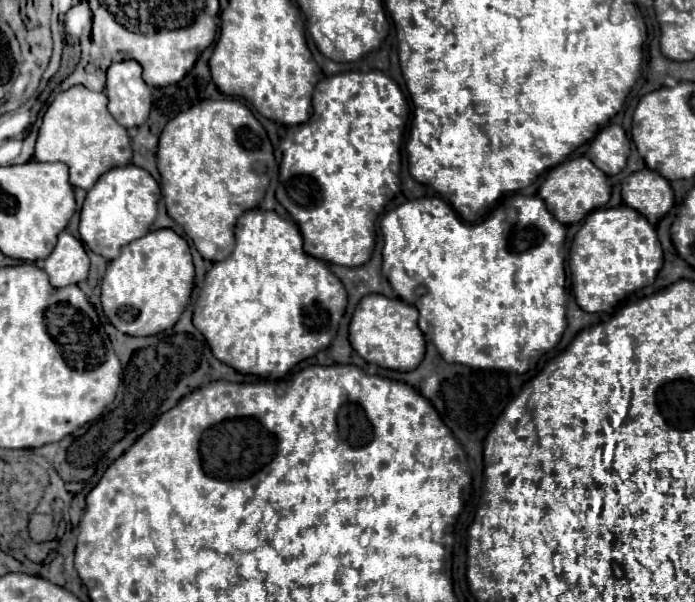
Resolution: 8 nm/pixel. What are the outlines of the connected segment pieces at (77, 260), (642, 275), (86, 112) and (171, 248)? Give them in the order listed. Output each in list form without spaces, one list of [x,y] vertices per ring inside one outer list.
[[[68,231],[58,235],[54,251],[44,261],[44,271],[50,277],[52,287],[66,287],[80,283],[88,277],[90,259],[84,251],[84,245],[72,237]]]
[[[626,205],[590,213],[570,247],[572,291],[576,303],[588,313],[612,311],[630,293],[654,283],[660,267],[662,247],[656,229]]]
[[[74,85],[68,91],[62,91],[48,105],[40,133],[36,139],[36,161],[62,161],[72,171],[70,183],[74,187],[90,189],[98,177],[112,167],[128,165],[132,159],[130,137],[126,129],[116,123],[116,119],[108,113],[108,99],[100,91],[90,91],[84,85]]]
[[[158,229],[128,243],[120,257],[108,263],[102,279],[102,309],[110,323],[126,335],[158,335],[180,319],[192,287],[194,265],[188,243],[172,229]]]

